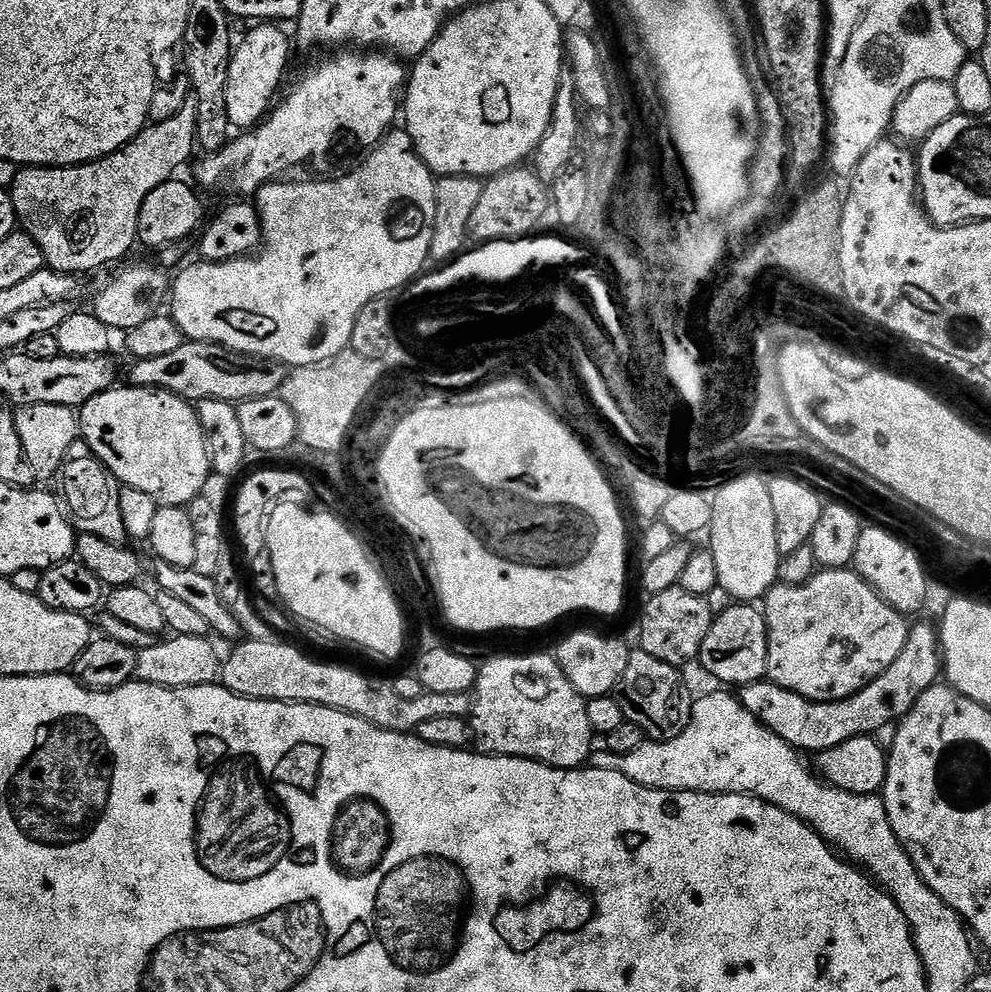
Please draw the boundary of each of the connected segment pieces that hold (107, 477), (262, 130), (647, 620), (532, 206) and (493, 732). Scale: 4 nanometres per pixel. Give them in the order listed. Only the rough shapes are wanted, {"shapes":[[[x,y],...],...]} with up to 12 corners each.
{"shapes":[[[83,438],[58,473],[77,533],[129,543],[122,485]],[[328,54],[255,128],[195,161],[252,198],[305,164],[339,178],[389,132],[406,68]],[[677,586],[648,596],[639,651],[693,663],[714,619]],[[531,167],[485,183],[470,217],[477,245],[531,237],[550,188]],[[555,655],[478,668],[479,751],[583,768],[588,700]]]}

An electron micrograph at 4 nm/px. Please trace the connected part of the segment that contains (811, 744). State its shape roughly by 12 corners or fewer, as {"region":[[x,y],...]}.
{"region":[[937,625],[850,698],[807,700],[767,678],[742,706],[815,754],[896,724],[941,676]]}

